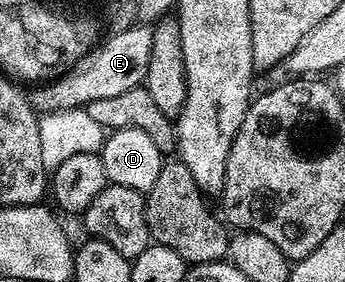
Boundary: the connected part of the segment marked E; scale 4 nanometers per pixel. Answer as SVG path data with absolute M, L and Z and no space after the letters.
M132 24L127 30L104 37L67 73L46 84L40 85L29 101L36 111L78 110L86 108L93 100L117 96L129 92L129 88L144 85L146 70L149 68L150 49L153 48L153 30L147 24Z

